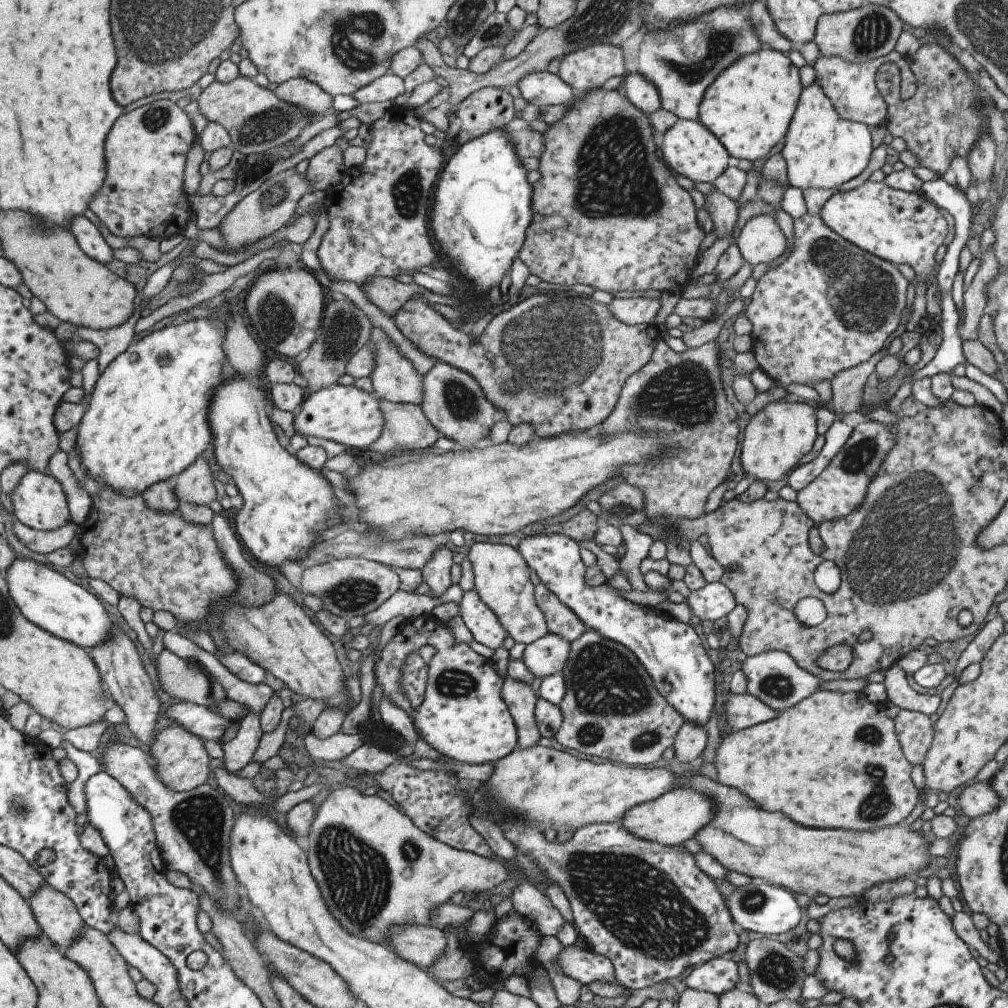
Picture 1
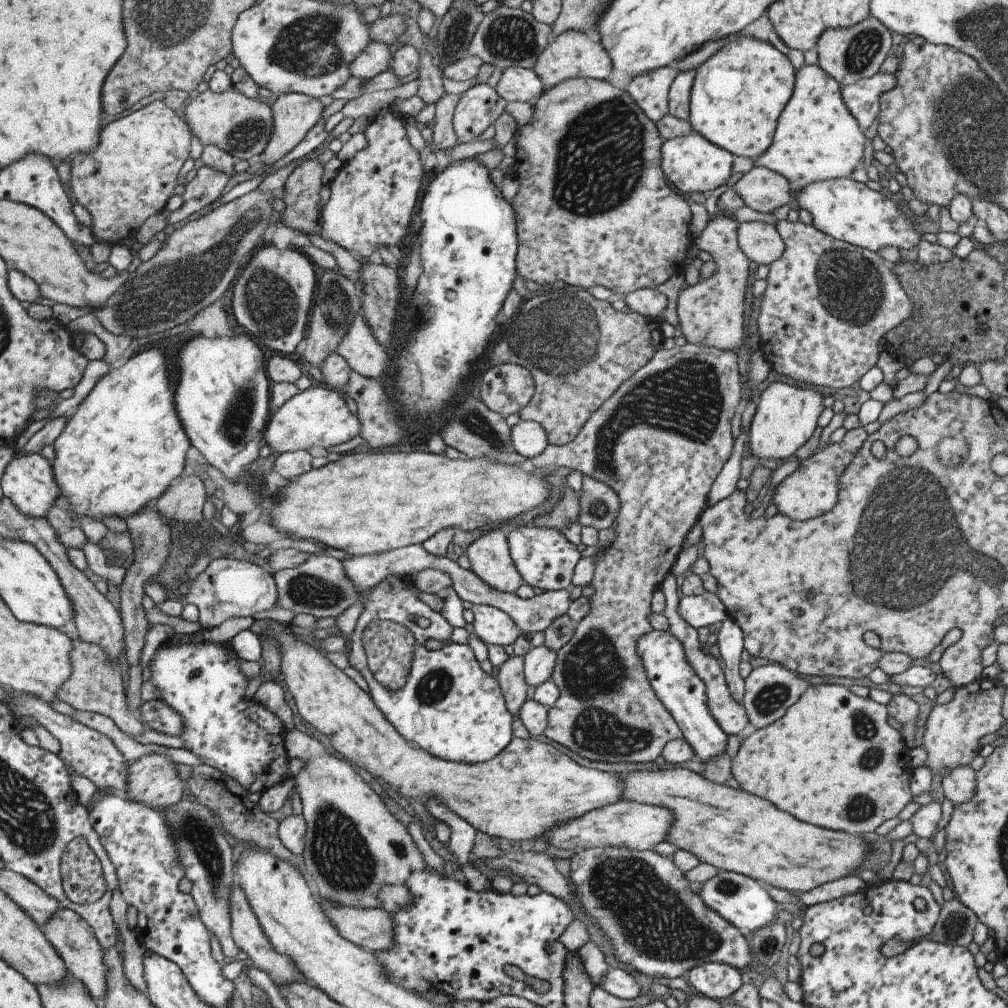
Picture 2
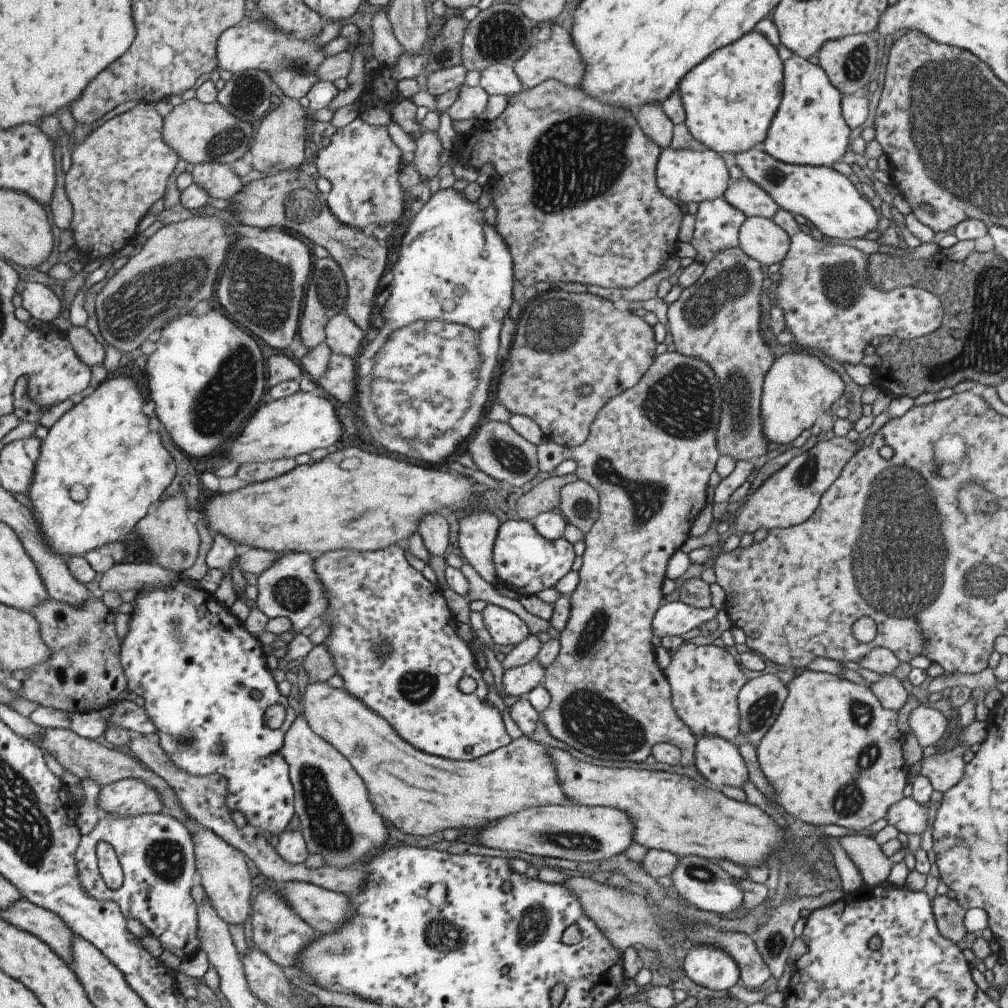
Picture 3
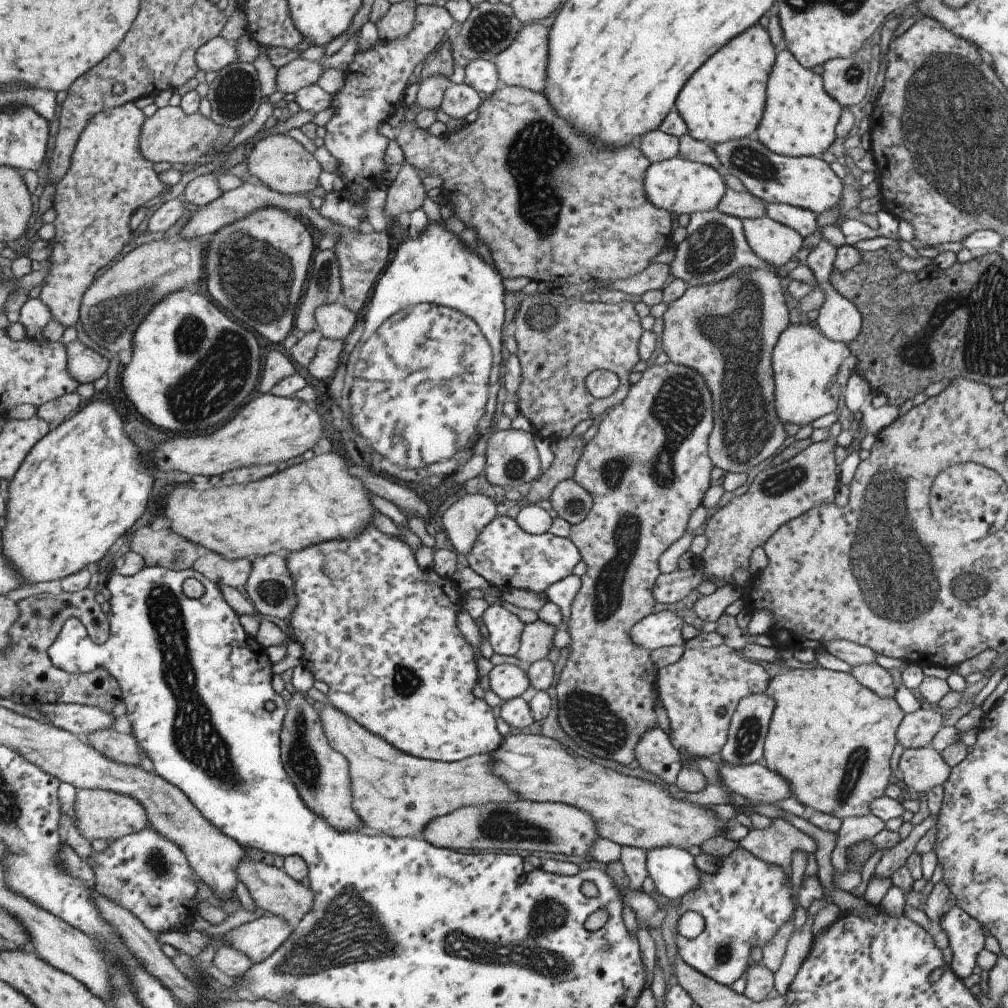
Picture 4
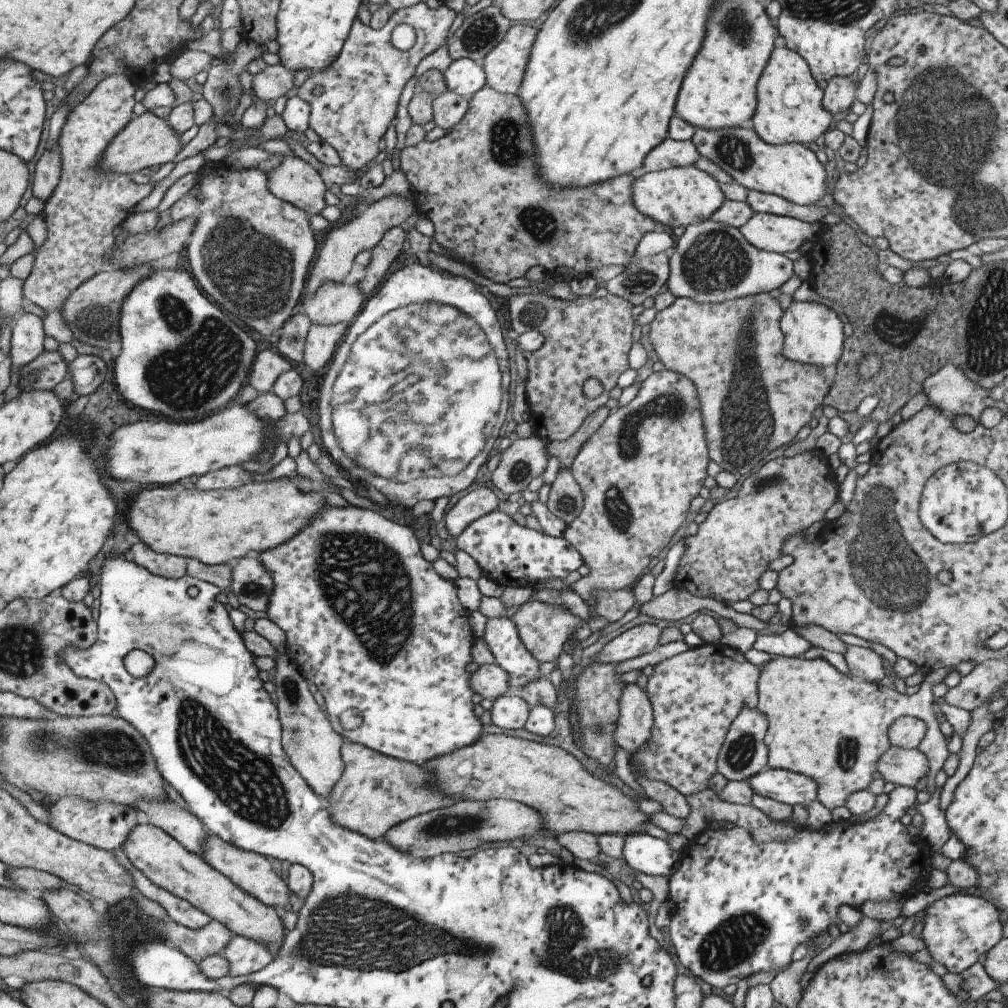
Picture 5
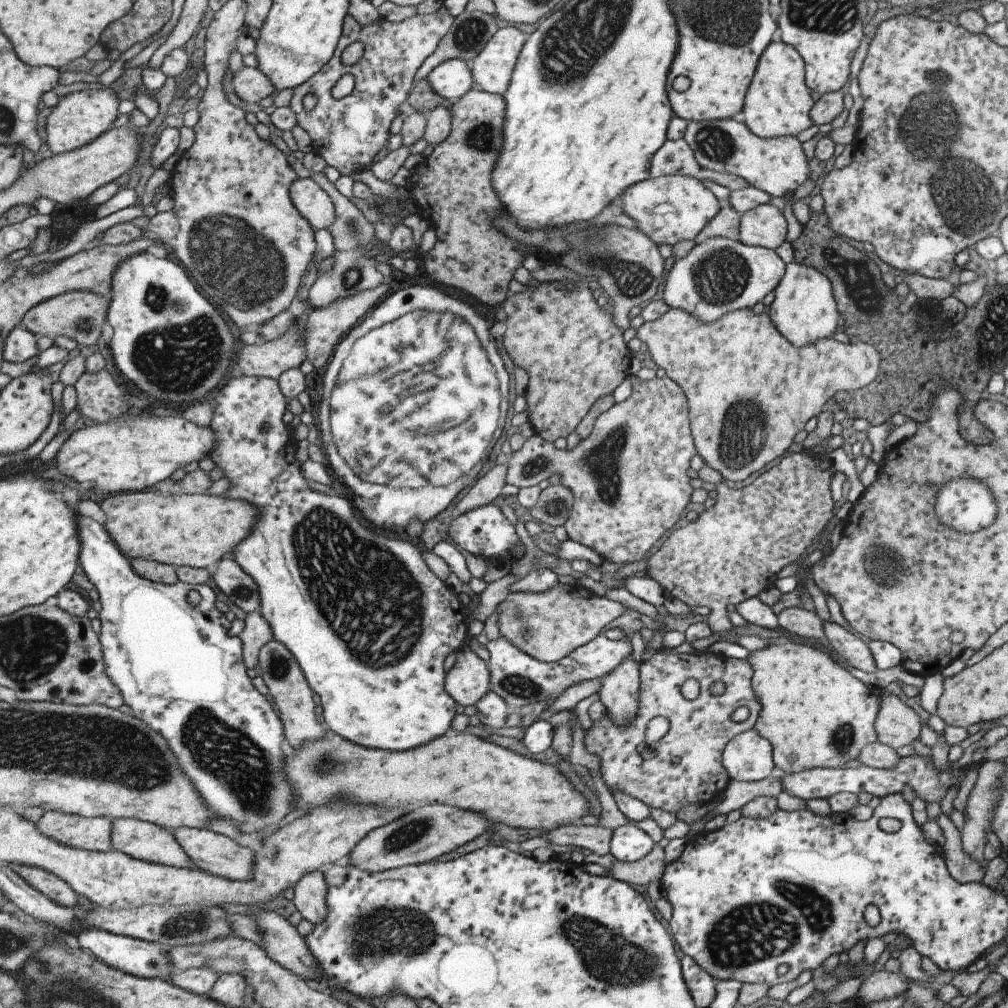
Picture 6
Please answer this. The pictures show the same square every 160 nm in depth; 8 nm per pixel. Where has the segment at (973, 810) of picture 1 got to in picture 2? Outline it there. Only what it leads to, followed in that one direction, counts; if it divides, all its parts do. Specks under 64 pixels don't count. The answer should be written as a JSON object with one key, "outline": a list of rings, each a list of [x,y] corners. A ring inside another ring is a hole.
{"outline":[[[959,765],[941,774],[940,786],[944,798],[953,804],[964,803],[972,797],[974,790],[974,770],[969,765]]]}

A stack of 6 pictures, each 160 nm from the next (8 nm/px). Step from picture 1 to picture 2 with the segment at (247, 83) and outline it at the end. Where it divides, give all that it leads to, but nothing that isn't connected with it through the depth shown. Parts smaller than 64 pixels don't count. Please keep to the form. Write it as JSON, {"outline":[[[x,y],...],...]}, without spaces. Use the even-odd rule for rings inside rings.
{"outline":[[[233,88],[222,93],[214,93],[209,89],[198,93],[182,111],[183,122],[190,134],[196,136],[203,146],[213,145],[237,161],[257,158],[266,147],[265,143],[272,131],[270,107],[257,99],[248,99]]]}

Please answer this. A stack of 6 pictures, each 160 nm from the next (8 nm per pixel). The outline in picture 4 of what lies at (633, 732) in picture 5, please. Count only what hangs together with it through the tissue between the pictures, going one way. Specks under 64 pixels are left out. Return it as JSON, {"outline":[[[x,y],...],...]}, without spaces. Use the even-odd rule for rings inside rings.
{"outline":[[[658,726],[651,727],[637,739],[633,756],[641,770],[654,774],[663,782],[675,784],[681,766],[678,752]]]}

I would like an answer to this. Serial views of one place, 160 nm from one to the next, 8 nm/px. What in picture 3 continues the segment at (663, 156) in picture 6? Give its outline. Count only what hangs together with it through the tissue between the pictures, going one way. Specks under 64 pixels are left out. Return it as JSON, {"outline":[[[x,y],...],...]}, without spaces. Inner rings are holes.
{"outline":[[[643,105],[635,110],[635,119],[641,132],[644,132],[660,149],[670,146],[672,126],[663,114],[661,105]]]}

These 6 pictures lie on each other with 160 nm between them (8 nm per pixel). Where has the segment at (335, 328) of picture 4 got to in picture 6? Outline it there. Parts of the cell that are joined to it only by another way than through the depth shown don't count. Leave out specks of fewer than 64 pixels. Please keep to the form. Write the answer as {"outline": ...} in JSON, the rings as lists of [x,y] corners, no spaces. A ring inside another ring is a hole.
{"outline":[[[309,172],[310,179],[313,179],[324,191],[334,204],[335,220],[326,228],[332,238],[334,253],[332,254],[332,267],[324,274],[315,279],[307,291],[307,302],[311,308],[323,308],[330,305],[333,300],[354,295],[357,291],[375,288],[382,282],[382,276],[375,269],[386,255],[385,244],[375,237],[373,223],[357,209],[347,198],[341,195],[327,181],[320,172]]]}

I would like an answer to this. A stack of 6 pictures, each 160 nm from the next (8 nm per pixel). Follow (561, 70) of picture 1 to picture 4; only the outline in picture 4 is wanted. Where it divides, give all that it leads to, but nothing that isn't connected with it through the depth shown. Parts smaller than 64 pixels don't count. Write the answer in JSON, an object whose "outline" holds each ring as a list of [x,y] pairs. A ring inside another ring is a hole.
{"outline":[[[536,23],[525,24],[517,31],[509,46],[492,58],[491,61],[496,66],[498,80],[501,85],[540,92],[544,87],[547,35],[549,35],[549,30],[543,26]]]}

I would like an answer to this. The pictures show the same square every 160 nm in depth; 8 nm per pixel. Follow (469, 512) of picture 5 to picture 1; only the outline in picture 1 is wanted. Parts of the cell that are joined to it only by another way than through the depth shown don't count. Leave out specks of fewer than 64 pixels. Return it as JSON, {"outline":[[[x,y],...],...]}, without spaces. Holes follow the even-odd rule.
{"outline":[[[476,542],[466,557],[471,563],[474,591],[498,616],[501,626],[514,642],[528,645],[548,633],[542,612],[534,601],[534,586],[529,581],[531,570],[516,548],[497,542]]]}

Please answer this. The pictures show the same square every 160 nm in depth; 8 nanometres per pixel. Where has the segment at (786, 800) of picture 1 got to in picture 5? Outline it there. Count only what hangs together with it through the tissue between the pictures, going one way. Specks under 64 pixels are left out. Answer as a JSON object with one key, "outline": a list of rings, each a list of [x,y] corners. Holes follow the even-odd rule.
{"outline":[[[773,656],[759,668],[756,682],[758,696],[756,709],[766,718],[767,723],[764,736],[764,743],[768,748],[766,768],[783,769],[811,777],[817,785],[816,800],[827,810],[833,810],[837,806],[844,805],[849,793],[865,789],[869,781],[873,780],[871,774],[876,771],[877,759],[891,745],[887,738],[887,727],[897,717],[909,715],[917,717],[925,723],[925,734],[916,749],[923,753],[927,759],[928,771],[926,772],[925,789],[929,795],[932,794],[935,787],[935,774],[942,768],[949,756],[946,742],[939,730],[939,723],[935,721],[931,712],[932,687],[935,684],[943,683],[946,675],[955,671],[956,666],[945,666],[930,671],[919,684],[918,691],[911,696],[901,695],[878,683],[849,678],[819,657],[806,659],[802,656]]]}

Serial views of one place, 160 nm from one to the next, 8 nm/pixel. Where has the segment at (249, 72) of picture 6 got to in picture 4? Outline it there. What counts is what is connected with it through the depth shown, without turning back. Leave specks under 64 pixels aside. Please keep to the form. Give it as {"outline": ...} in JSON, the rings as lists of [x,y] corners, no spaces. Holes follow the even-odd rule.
{"outline":[[[293,59],[276,68],[275,92],[289,94],[307,85],[312,85],[323,72],[317,61]]]}

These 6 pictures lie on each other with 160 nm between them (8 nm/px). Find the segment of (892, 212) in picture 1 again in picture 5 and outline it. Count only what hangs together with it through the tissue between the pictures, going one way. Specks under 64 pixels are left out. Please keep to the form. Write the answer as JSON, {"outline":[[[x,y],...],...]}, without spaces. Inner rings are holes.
{"outline":[[[751,126],[716,129],[694,127],[690,141],[701,157],[715,163],[747,190],[774,194],[796,205],[813,205],[823,196],[825,172],[814,152],[805,145],[766,143],[755,134]]]}

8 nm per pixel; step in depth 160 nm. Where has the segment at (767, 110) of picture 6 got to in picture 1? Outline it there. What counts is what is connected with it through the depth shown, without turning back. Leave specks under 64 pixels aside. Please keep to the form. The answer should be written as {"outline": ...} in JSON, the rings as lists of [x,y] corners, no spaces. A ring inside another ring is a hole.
{"outline":[[[815,80],[800,90],[779,152],[786,166],[788,184],[804,188],[835,188],[855,178],[867,166],[871,136],[867,126],[850,121],[835,112],[828,96]]]}

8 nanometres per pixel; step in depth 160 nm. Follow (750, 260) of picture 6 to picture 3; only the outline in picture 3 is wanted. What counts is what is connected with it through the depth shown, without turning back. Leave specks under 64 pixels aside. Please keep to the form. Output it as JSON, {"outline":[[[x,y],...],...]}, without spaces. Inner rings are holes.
{"outline":[[[722,197],[701,201],[694,216],[694,229],[688,242],[695,249],[693,261],[707,264],[721,251],[738,246],[738,230],[745,216]]]}

